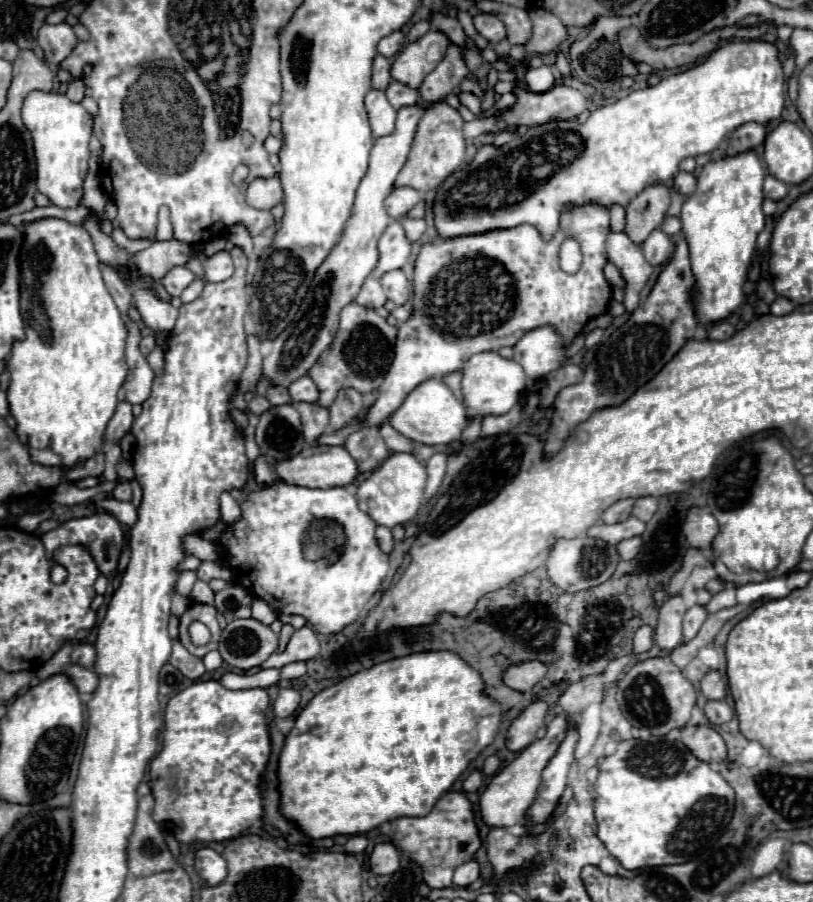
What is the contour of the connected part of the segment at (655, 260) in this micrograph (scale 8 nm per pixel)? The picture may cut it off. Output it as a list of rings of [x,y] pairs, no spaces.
[[[654,230],[648,236],[648,240],[642,244],[642,252],[652,266],[666,264],[668,258],[672,256],[672,250],[674,250],[674,244],[670,242],[670,238],[662,230]]]

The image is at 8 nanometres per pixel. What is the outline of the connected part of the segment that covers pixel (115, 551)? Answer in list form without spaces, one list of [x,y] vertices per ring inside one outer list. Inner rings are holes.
[[[96,512],[92,516],[72,518],[68,522],[60,524],[58,528],[46,532],[42,536],[42,542],[44,542],[44,546],[46,546],[48,552],[54,552],[58,546],[66,546],[66,544],[86,546],[86,550],[92,554],[92,558],[94,558],[100,574],[104,574],[106,578],[110,578],[112,572],[118,566],[118,558],[120,558],[120,552],[122,552],[122,546],[124,546],[124,532],[122,532],[120,522],[112,514],[108,514],[108,512]]]

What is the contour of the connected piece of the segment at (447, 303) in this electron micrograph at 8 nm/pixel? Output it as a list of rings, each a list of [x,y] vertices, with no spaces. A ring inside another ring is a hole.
[[[598,204],[572,206],[562,214],[558,236],[554,236],[550,242],[544,242],[534,226],[522,224],[510,230],[494,230],[478,236],[462,236],[458,240],[424,244],[414,266],[414,312],[410,320],[398,328],[394,360],[362,422],[376,428],[382,426],[418,384],[462,370],[468,358],[478,352],[514,346],[524,332],[542,324],[554,324],[568,340],[572,340],[576,334],[580,334],[590,318],[604,314],[610,302],[610,284],[602,272],[608,260],[604,248],[606,220],[602,216],[606,216],[606,210]],[[566,238],[578,240],[582,248],[584,260],[576,274],[566,274],[558,264],[558,250]]]

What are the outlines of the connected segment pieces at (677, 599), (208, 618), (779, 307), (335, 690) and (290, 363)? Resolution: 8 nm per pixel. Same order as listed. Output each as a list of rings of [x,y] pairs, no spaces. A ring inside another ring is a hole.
[[[668,596],[658,612],[658,626],[656,626],[656,644],[662,650],[674,650],[682,640],[682,616],[686,612],[682,596]]]
[[[192,604],[186,614],[180,618],[180,642],[184,644],[184,648],[188,652],[192,652],[194,656],[202,658],[206,652],[210,650],[216,650],[218,648],[218,640],[220,640],[220,626],[218,626],[218,620],[216,620],[216,608],[212,606],[206,606],[206,604]],[[198,620],[202,624],[206,624],[210,628],[210,644],[206,646],[194,646],[192,640],[190,640],[190,634],[188,634],[188,626]]]
[[[776,298],[774,304],[770,306],[770,312],[778,314],[778,316],[784,316],[784,314],[790,314],[794,308],[796,308],[796,304],[790,302],[788,298]]]
[[[420,652],[414,656],[394,658],[388,662],[374,664],[368,670],[362,670],[346,680],[340,680],[338,684],[324,688],[300,710],[290,734],[286,736],[284,748],[280,752],[280,760],[278,760],[280,814],[292,824],[296,824],[312,840],[330,838],[336,834],[350,834],[350,836],[364,834],[378,828],[384,822],[390,822],[402,816],[426,816],[426,812],[430,812],[430,808],[436,804],[440,794],[444,794],[454,784],[454,780],[466,770],[466,766],[496,736],[496,730],[500,726],[500,706],[492,698],[488,698],[482,690],[484,690],[484,682],[480,674],[474,672],[460,656],[454,656],[452,652]]]
[[[418,104],[400,108],[396,116],[394,132],[386,138],[374,140],[370,162],[368,162],[368,172],[356,190],[352,216],[348,218],[340,238],[336,240],[334,248],[328,252],[326,260],[314,272],[310,288],[294,320],[286,326],[286,330],[280,336],[272,340],[272,352],[264,358],[264,376],[270,378],[274,384],[290,386],[294,380],[302,378],[314,366],[314,362],[326,348],[330,348],[338,330],[338,312],[354,300],[358,288],[374,270],[374,264],[378,262],[376,244],[382,232],[386,230],[386,226],[390,224],[390,216],[384,210],[384,198],[392,192],[394,180],[408,158],[418,122],[424,116],[424,112],[426,110],[420,108]]]

